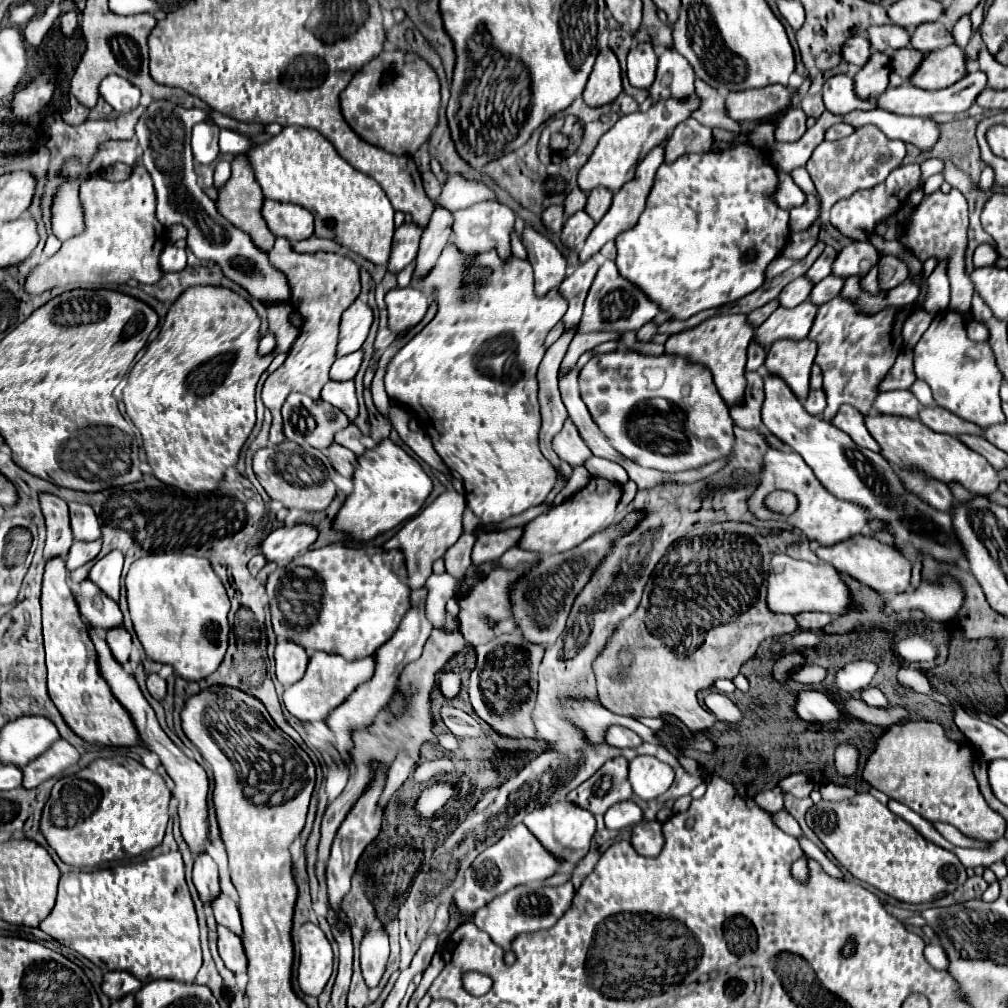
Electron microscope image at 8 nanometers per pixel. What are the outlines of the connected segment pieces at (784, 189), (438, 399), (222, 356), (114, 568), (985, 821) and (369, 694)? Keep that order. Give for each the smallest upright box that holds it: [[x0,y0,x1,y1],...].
[[775,171,806,209],[383,243,569,523],[123,285,275,493],[89,551,123,601],[863,723,1005,841],[327,587,433,763]]

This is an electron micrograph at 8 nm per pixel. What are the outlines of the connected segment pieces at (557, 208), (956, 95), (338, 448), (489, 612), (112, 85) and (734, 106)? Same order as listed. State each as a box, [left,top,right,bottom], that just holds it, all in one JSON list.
[[543,205,565,233],[879,71,987,115],[329,443,357,477],[457,567,527,645],[99,75,141,111],[727,85,795,121]]

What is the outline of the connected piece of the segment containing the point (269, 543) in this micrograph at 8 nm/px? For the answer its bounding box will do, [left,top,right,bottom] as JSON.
[259,525,317,563]

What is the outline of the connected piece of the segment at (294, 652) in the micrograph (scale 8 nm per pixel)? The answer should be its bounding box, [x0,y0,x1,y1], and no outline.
[275,641,307,687]

